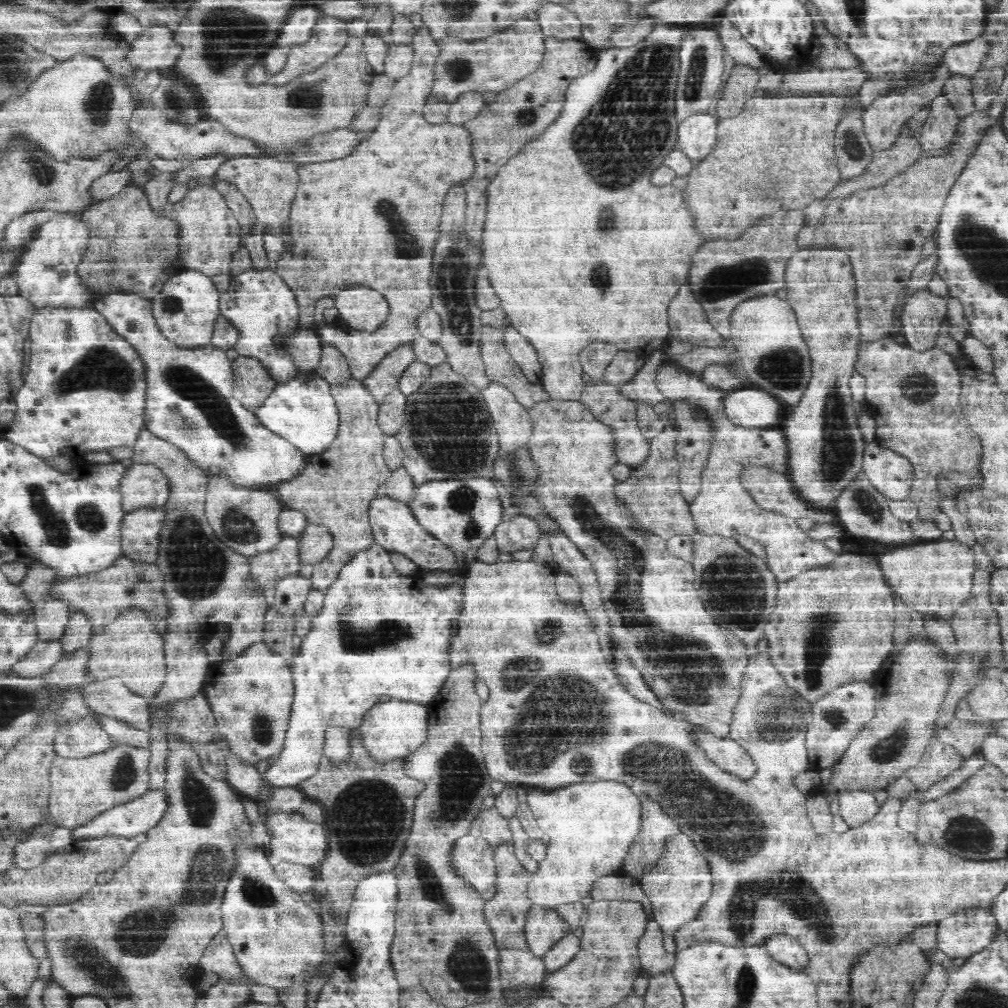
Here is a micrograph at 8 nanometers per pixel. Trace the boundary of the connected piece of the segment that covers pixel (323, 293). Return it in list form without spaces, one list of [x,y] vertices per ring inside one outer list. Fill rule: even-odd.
[[[428,26],[418,28],[411,44],[414,58],[410,71],[393,83],[392,92],[383,104],[382,120],[353,154],[344,160],[305,164],[298,170],[297,190],[289,208],[290,214],[287,214],[292,226],[290,244],[282,251],[280,260],[272,264],[275,272],[282,275],[296,295],[299,320],[309,326],[314,325],[314,308],[320,298],[334,298],[340,290],[354,284],[376,288],[388,299],[390,316],[373,331],[327,325],[316,329],[326,344],[346,357],[354,381],[372,375],[386,356],[419,336],[417,322],[422,314],[422,298],[426,298],[426,292],[422,294],[422,206],[440,206],[451,184],[460,179],[466,181],[475,169],[472,134],[464,126],[448,122],[431,124],[423,116],[423,105],[432,93],[435,82],[434,68],[441,50],[438,40],[432,36]],[[296,256],[304,258],[304,268],[286,268],[286,262],[292,262]]]

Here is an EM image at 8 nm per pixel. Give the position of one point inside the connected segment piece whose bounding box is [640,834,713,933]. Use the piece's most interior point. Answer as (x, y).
(677, 894)

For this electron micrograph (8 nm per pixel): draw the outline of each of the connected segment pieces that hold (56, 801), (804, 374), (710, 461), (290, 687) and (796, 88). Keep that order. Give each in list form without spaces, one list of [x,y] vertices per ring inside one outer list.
[[[117,743],[106,752],[86,758],[56,757],[49,768],[48,812],[60,827],[78,828],[88,824],[102,812],[139,797],[151,789],[150,758],[149,749]]]
[[[775,294],[750,299],[734,310],[730,326],[741,358],[739,367],[751,384],[764,387],[789,408],[795,406],[810,380],[811,358],[790,305]]]
[[[665,359],[656,370],[654,380],[663,396],[674,402],[684,402],[692,413],[702,416],[709,426],[707,457],[701,468],[702,490],[694,504],[690,504],[700,534],[733,537],[736,533],[752,536],[762,544],[770,570],[779,583],[785,584],[808,570],[824,568],[834,562],[834,554],[824,542],[812,540],[798,528],[798,522],[784,513],[762,507],[752,491],[744,484],[746,470],[770,468],[788,471],[790,451],[782,425],[768,428],[746,428],[730,421],[726,411],[726,398],[731,391],[706,382],[701,373],[684,369],[676,361]]]
[[[258,642],[243,650],[238,658],[214,664],[203,687],[215,716],[216,732],[226,735],[232,749],[252,764],[262,759],[272,760],[285,748],[295,696],[293,670],[286,661],[285,656]]]
[[[840,68],[786,72],[782,93],[794,96],[855,96],[865,80],[874,78],[876,74]]]

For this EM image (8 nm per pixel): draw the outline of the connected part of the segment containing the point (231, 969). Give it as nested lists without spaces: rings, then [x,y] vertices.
[[[223,932],[210,942],[208,950],[204,952],[202,960],[200,960],[200,970],[206,972],[216,972],[219,977],[226,977],[226,979],[239,979],[239,968],[235,966],[235,958],[231,952],[230,945],[227,943]]]

